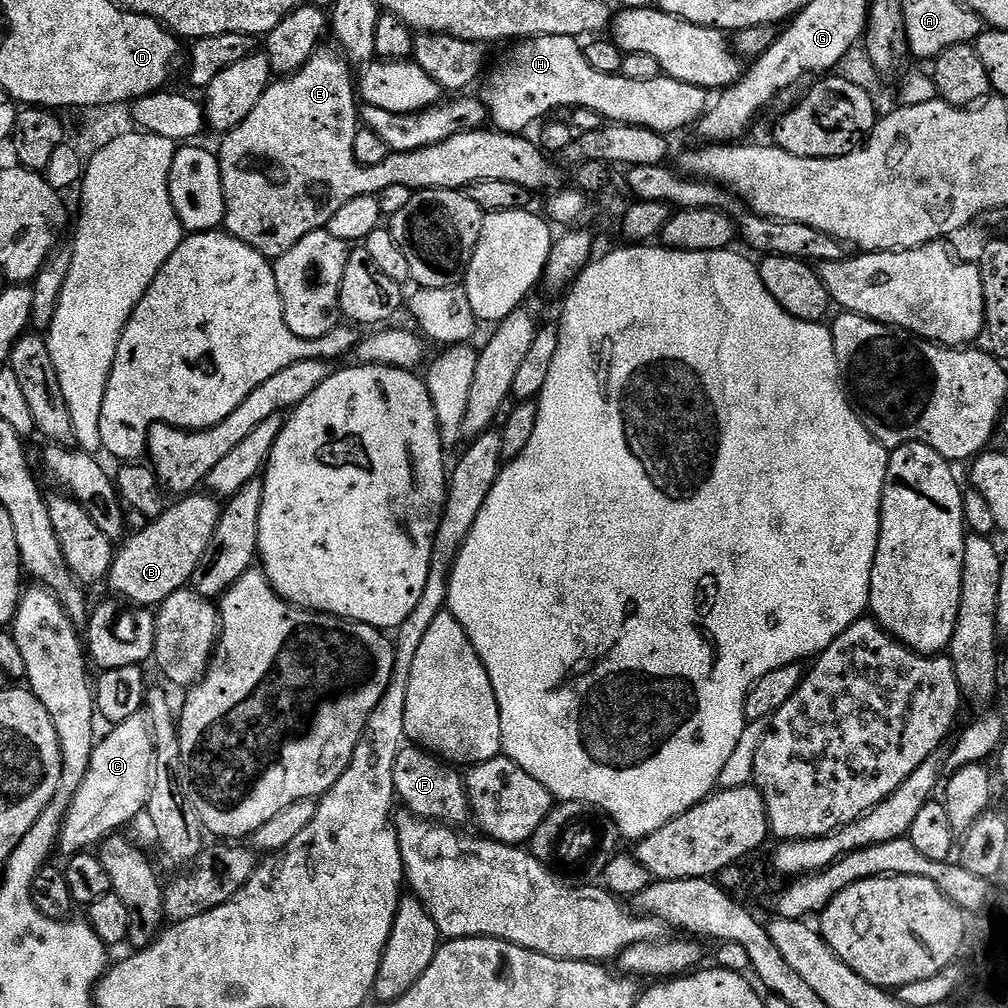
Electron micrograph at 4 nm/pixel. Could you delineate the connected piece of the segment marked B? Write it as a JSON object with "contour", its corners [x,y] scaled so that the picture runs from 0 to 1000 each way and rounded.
{"contour":[[[187,490],[176,495],[176,500],[168,499],[161,511],[144,519],[140,528],[132,532],[130,529],[114,545],[105,579],[116,587],[116,592],[124,591],[119,593],[131,601],[158,601],[178,583],[188,582],[204,542],[208,542],[208,534],[212,534],[220,503],[209,490],[194,491],[198,490]]]}

